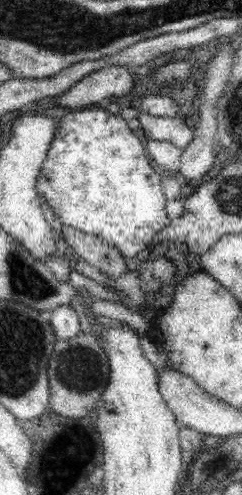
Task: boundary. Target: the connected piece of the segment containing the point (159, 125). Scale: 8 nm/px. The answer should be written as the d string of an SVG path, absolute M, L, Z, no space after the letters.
M141 112L138 115L143 138L174 144L180 150L193 139L193 129L189 128L180 117L166 118Z

